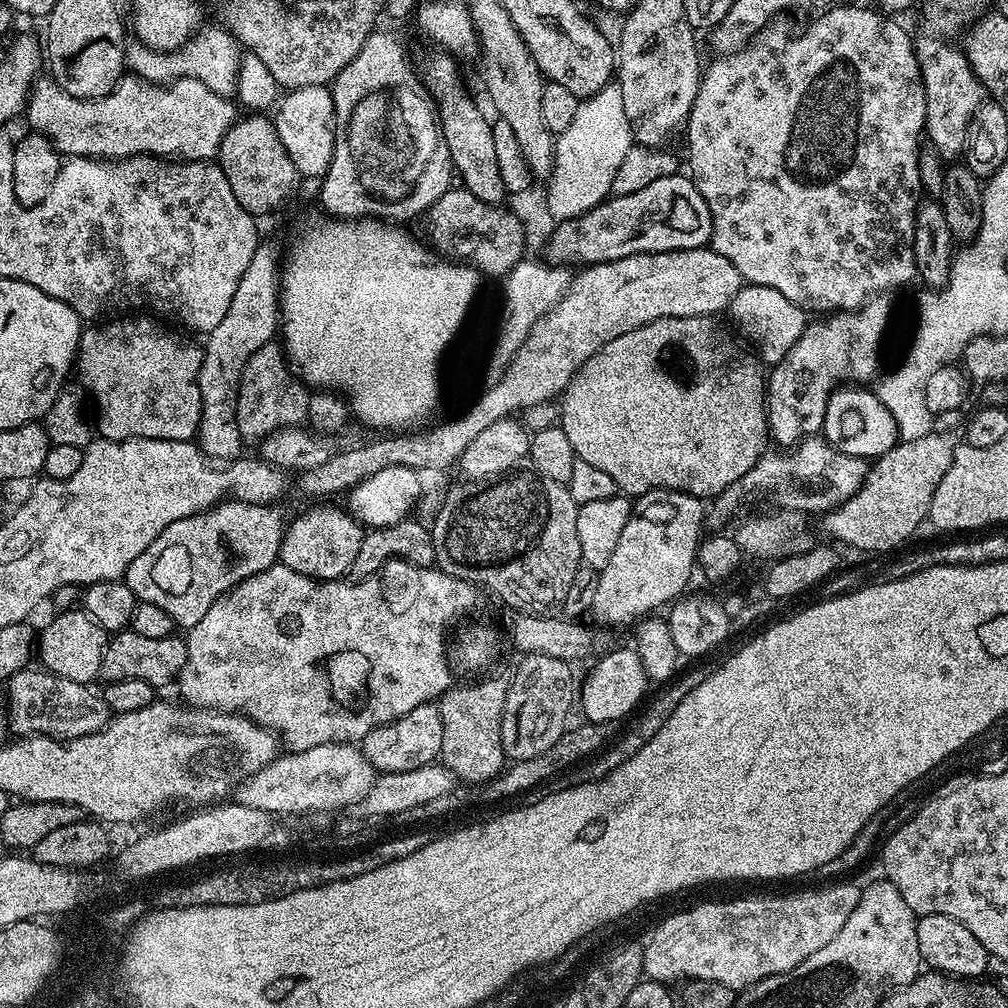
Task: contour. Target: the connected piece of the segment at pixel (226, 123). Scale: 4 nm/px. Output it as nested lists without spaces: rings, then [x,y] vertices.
[[[125,74],[112,92],[97,100],[79,100],[66,94],[51,78],[33,83],[26,105],[28,128],[49,137],[65,157],[90,156],[124,160],[128,156],[159,156],[177,161],[211,161],[220,151],[222,138],[238,119],[237,105],[219,96],[194,78],[154,84],[135,74]]]

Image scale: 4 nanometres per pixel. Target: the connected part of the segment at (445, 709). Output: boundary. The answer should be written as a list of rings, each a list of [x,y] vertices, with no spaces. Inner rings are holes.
[[[500,676],[480,680],[477,684],[453,686],[440,697],[438,707],[442,718],[442,750],[438,760],[457,781],[465,780],[480,786],[506,768],[506,757],[500,737],[500,720],[508,697],[509,681]]]

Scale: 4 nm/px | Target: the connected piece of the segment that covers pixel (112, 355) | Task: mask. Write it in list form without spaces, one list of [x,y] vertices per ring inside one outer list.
[[[128,314],[125,316],[128,316],[125,318],[125,320],[116,320],[120,318],[109,319],[107,321],[107,323],[109,322],[109,324],[106,325],[105,328],[103,328],[103,326],[100,325],[103,323],[100,323],[100,322],[93,323],[91,326],[85,327],[83,331],[81,331],[80,333],[80,348],[76,352],[76,362],[74,365],[74,372],[75,372],[75,375],[77,374],[80,375],[81,382],[84,383],[86,387],[88,387],[89,393],[87,392],[87,395],[90,397],[90,400],[91,400],[90,395],[92,395],[92,400],[94,403],[96,403],[96,424],[97,425],[95,424],[95,427],[98,429],[98,432],[99,432],[98,427],[100,427],[99,435],[103,437],[103,439],[105,440],[118,440],[118,441],[121,441],[121,440],[192,440],[193,437],[195,437],[197,433],[199,433],[200,431],[200,419],[202,418],[202,394],[200,393],[200,387],[198,386],[198,378],[200,377],[200,371],[202,370],[202,358],[204,357],[201,345],[199,343],[197,345],[191,344],[190,341],[183,340],[183,338],[180,336],[175,336],[175,334],[172,333],[170,329],[163,328],[163,326],[160,325],[163,323],[161,323],[159,319],[153,318],[151,315]]]

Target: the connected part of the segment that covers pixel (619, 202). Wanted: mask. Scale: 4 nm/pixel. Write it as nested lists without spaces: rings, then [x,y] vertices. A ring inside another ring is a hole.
[[[677,174],[660,177],[642,190],[625,196],[615,196],[604,201],[596,208],[591,208],[576,220],[562,220],[555,225],[552,237],[548,240],[547,259],[561,266],[572,266],[575,260],[581,260],[581,265],[591,266],[605,264],[618,258],[650,254],[651,252],[677,252],[691,248],[705,247],[712,239],[712,215],[706,206],[706,198],[698,194],[696,184],[691,175]]]

